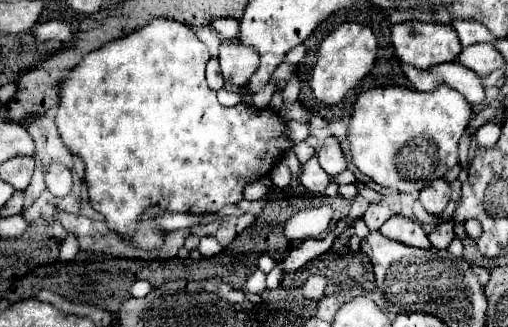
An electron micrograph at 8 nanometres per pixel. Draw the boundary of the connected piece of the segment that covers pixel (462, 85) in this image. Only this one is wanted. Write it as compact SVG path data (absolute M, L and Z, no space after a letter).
M456 61L440 63L426 71L406 65L404 71L406 71L406 77L410 79L412 87L418 91L432 91L438 85L448 85L448 87L456 89L458 93L462 93L468 103L482 103L486 99L480 77L474 75L472 69L466 69L464 65L460 65Z

